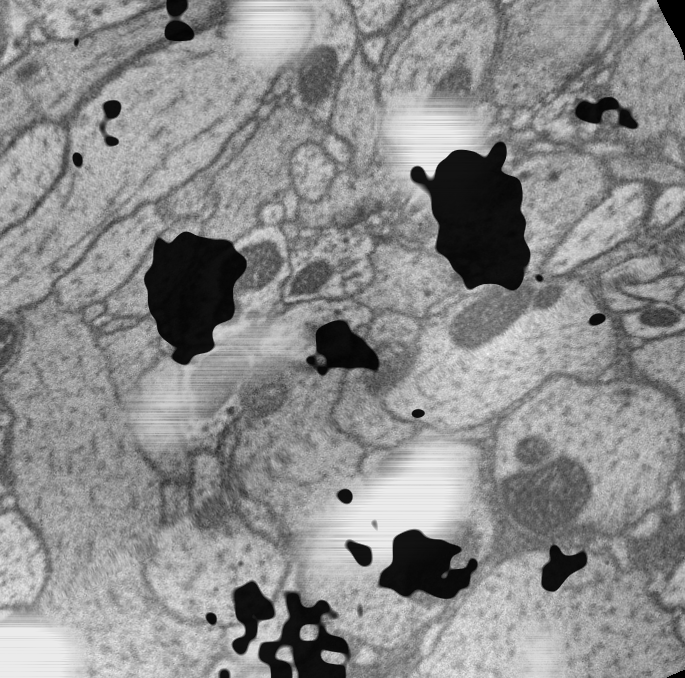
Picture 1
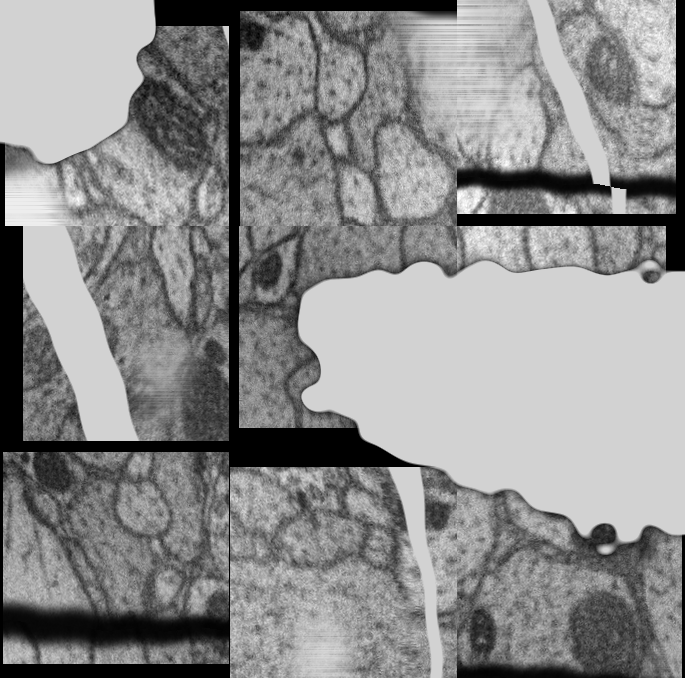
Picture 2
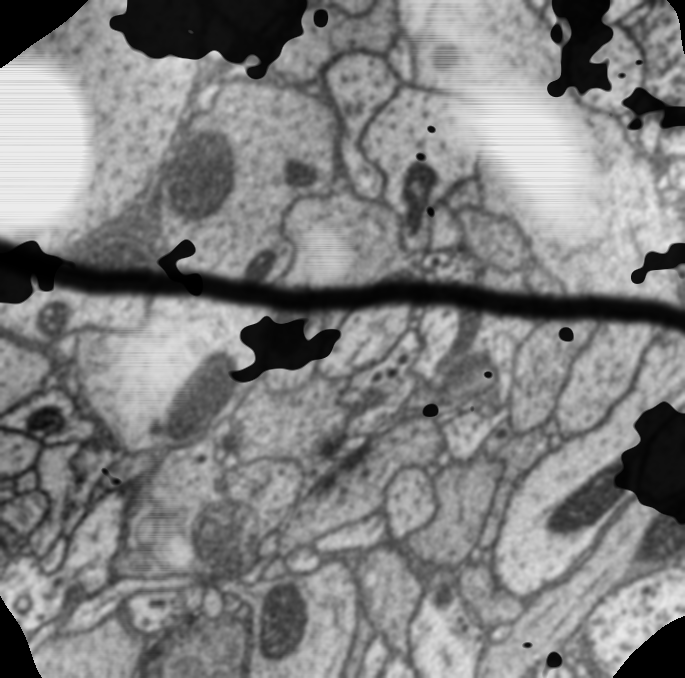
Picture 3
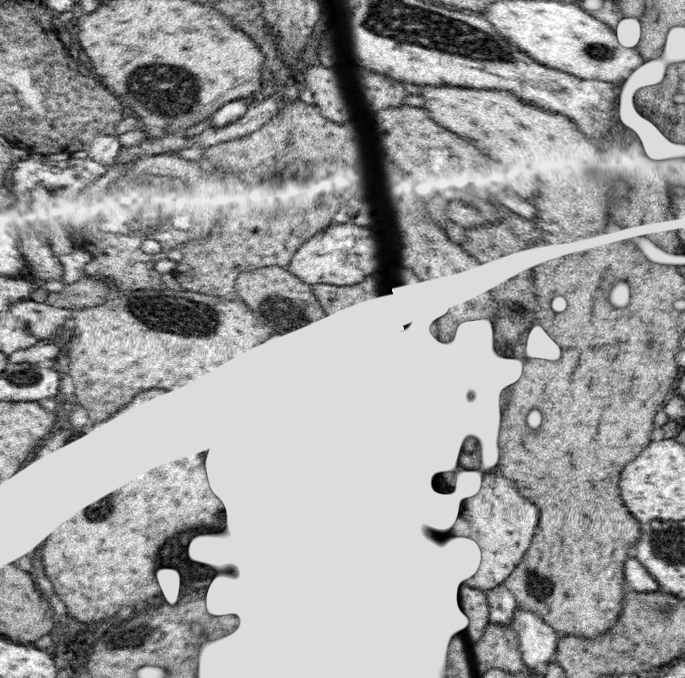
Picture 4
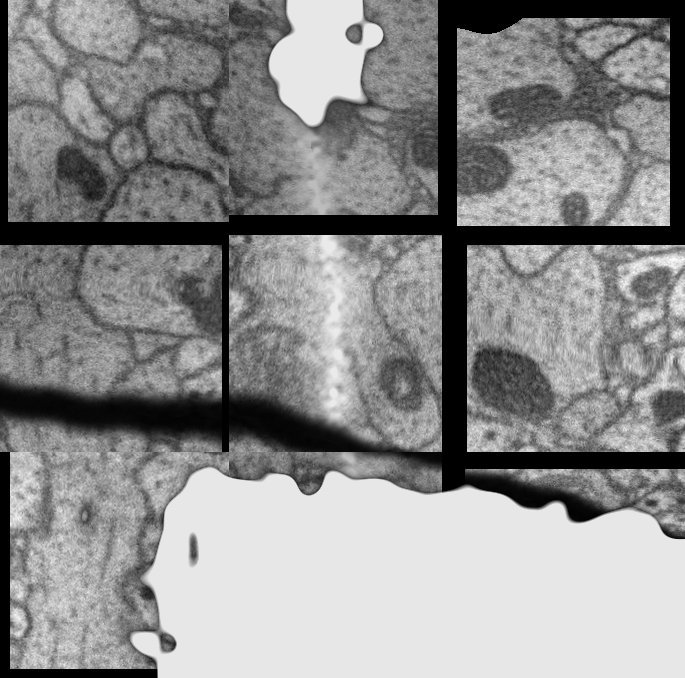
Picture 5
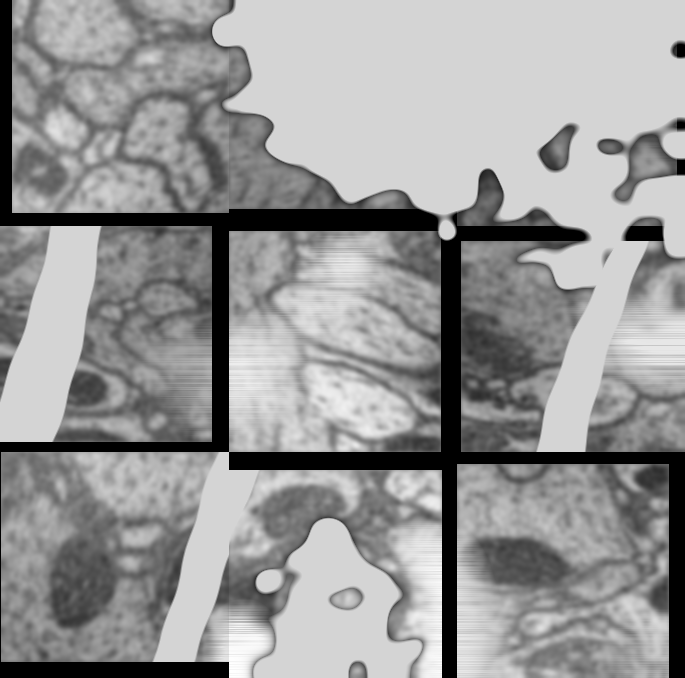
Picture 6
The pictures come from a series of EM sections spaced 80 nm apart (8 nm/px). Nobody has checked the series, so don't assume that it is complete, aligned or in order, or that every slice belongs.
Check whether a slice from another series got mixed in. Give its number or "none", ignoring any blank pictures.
none

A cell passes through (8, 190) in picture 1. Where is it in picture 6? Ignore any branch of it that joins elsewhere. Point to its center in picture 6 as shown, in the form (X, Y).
(361, 406)

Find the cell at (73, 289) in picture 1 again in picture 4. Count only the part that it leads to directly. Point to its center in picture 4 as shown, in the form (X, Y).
(518, 132)

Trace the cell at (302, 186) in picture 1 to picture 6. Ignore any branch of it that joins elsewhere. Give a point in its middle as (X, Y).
(161, 299)

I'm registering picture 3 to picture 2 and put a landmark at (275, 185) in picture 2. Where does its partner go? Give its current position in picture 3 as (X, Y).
(474, 49)

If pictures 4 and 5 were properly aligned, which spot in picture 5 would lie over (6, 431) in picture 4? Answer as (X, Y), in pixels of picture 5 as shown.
(640, 217)

